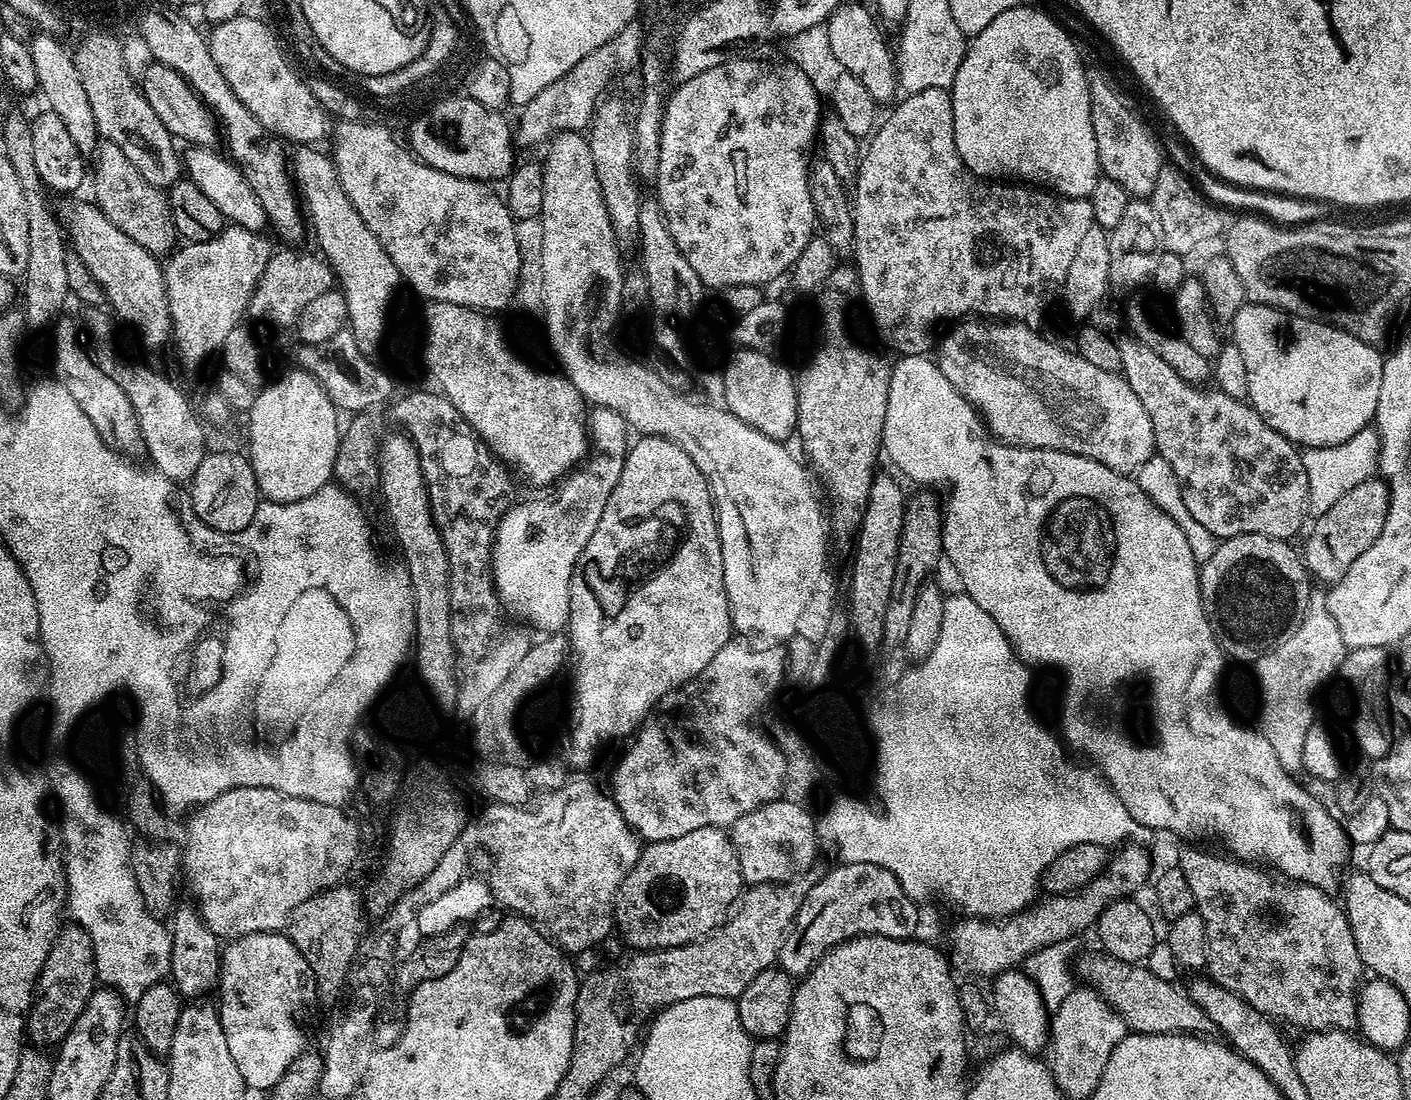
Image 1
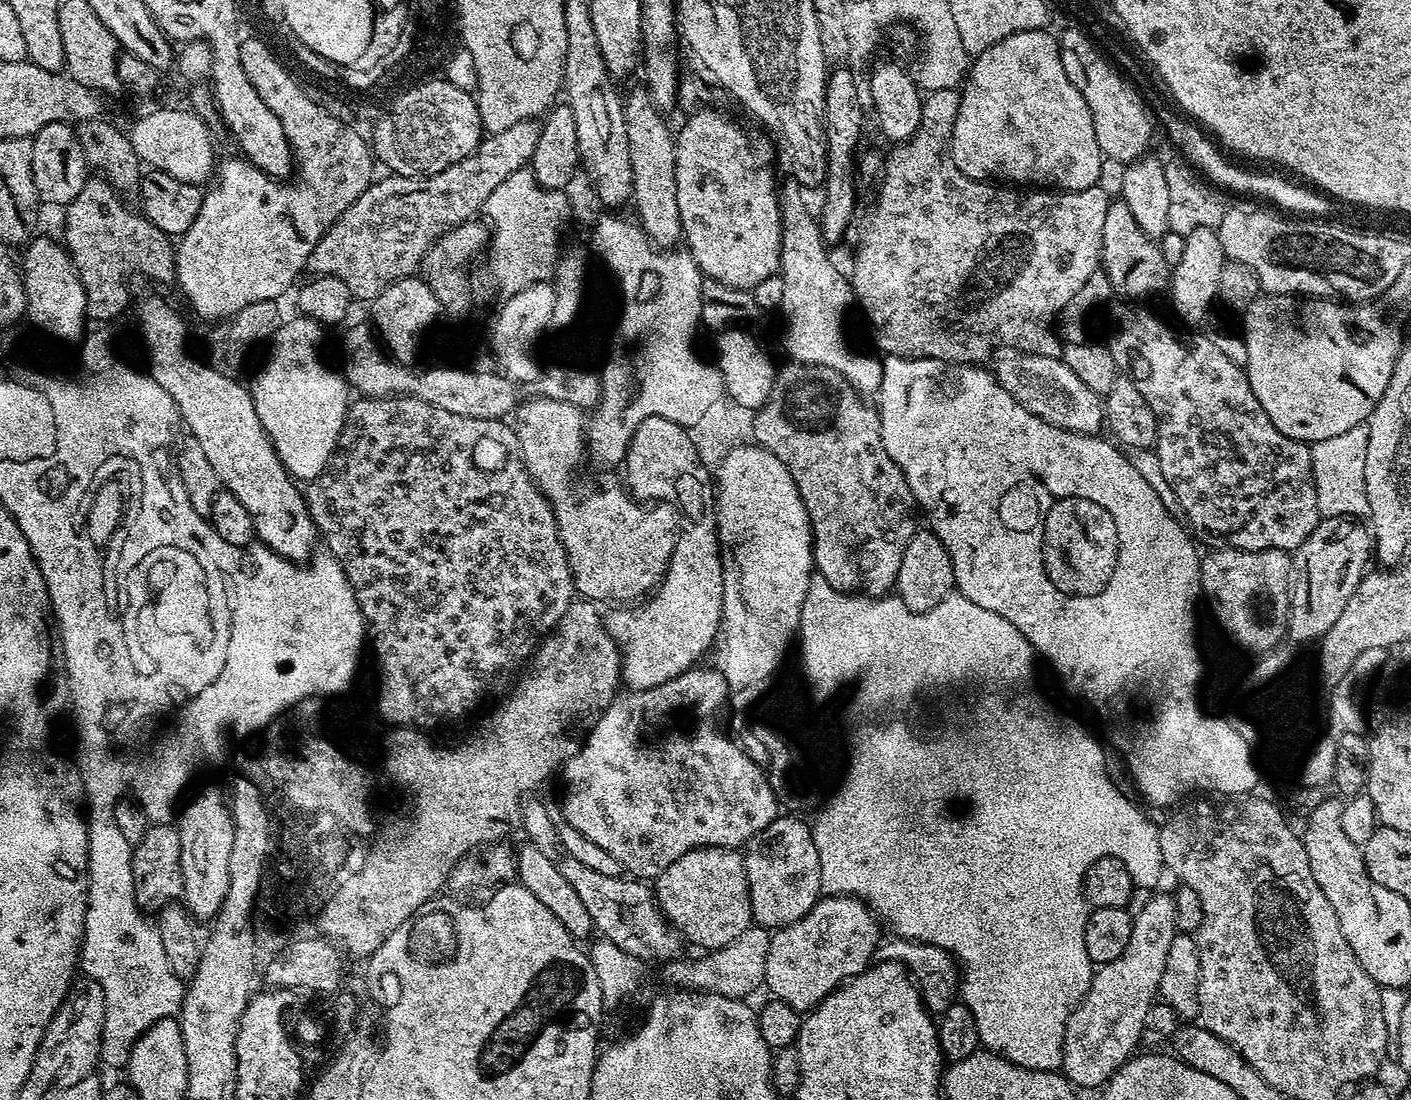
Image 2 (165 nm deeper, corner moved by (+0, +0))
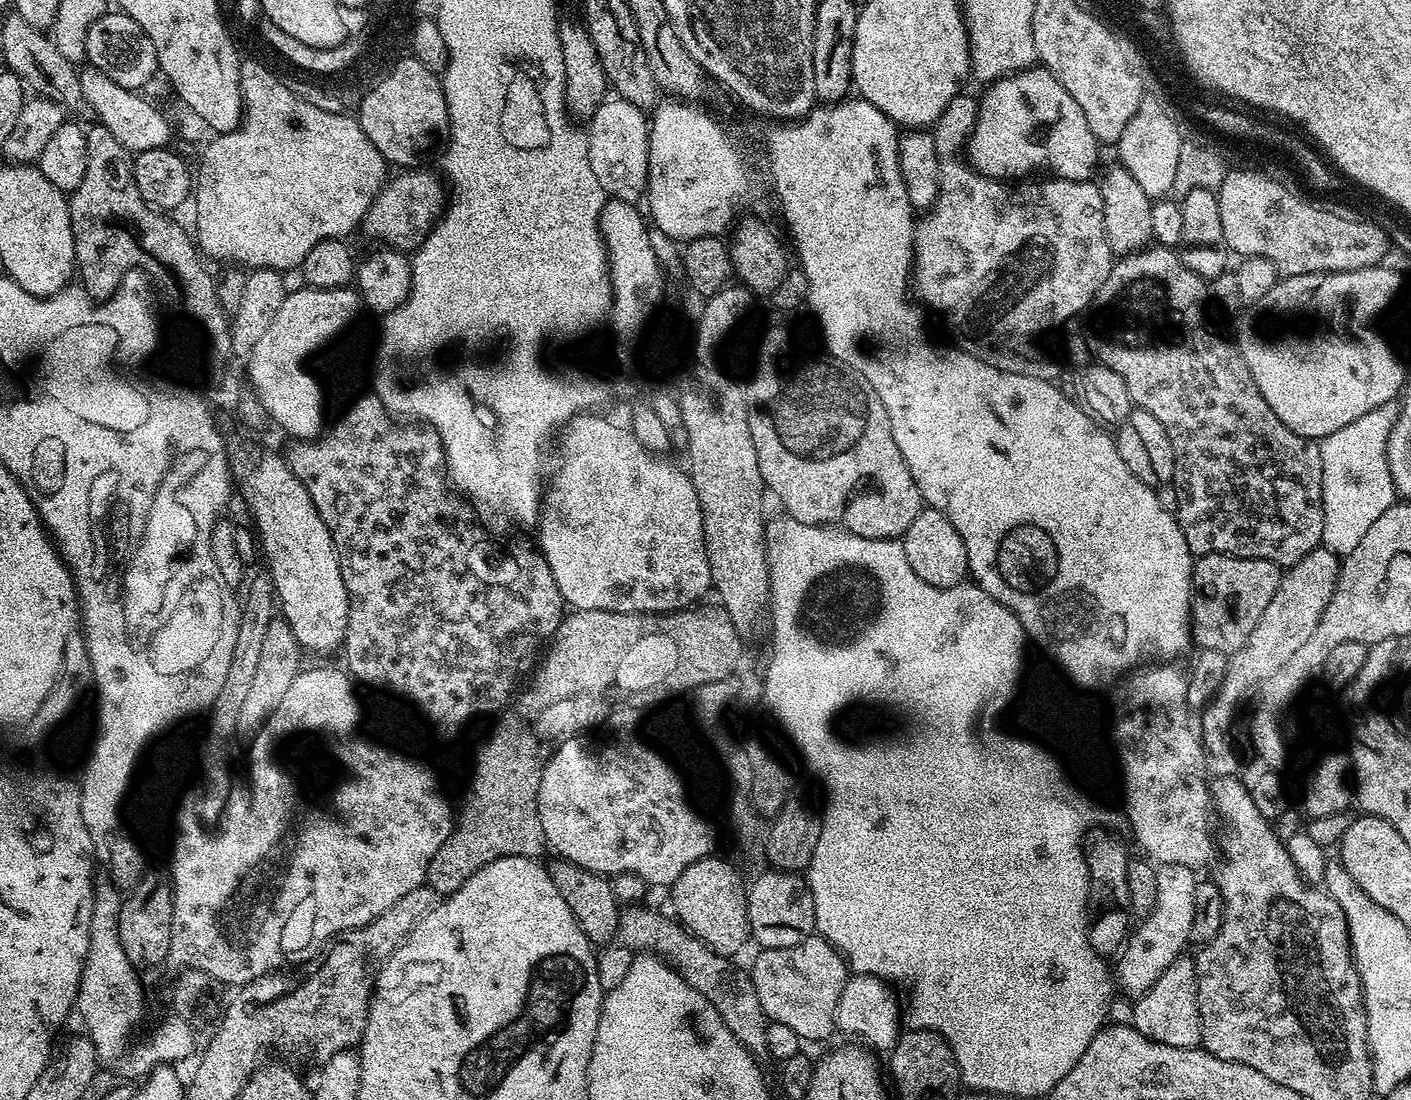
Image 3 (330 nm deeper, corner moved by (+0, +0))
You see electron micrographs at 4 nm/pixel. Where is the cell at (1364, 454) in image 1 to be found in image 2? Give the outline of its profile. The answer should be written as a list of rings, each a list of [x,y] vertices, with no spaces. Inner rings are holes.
[[[1367,423],[1354,426],[1334,438],[1315,441],[1312,449],[1312,469],[1318,494],[1318,510],[1321,517],[1351,516],[1364,518],[1369,515],[1366,498],[1366,446]]]

